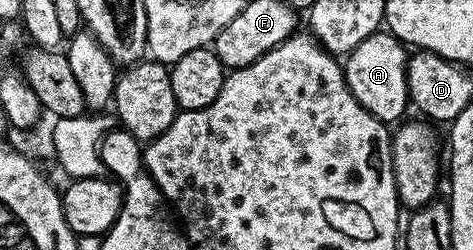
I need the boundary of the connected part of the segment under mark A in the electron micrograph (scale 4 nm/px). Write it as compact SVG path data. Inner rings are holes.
M378 31L363 39L359 47L355 47L343 57L347 87L355 95L355 99L359 99L363 108L371 111L371 115L375 115L375 119L379 119L387 127L400 122L406 116L404 113L410 112L411 109L407 87L409 55L410 50L405 42L388 31Z

